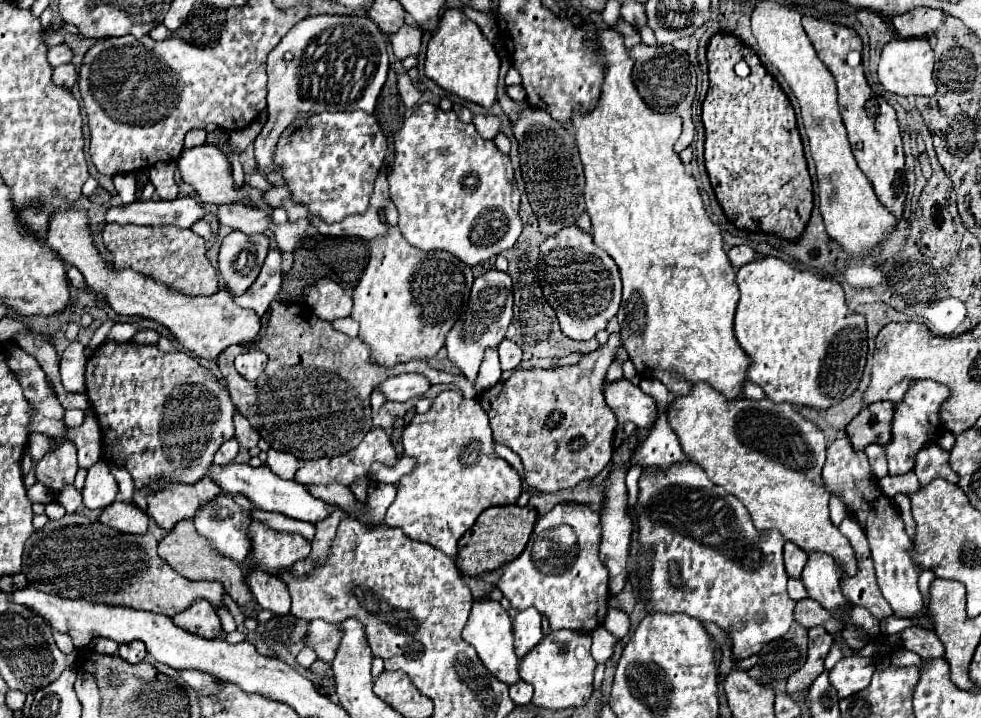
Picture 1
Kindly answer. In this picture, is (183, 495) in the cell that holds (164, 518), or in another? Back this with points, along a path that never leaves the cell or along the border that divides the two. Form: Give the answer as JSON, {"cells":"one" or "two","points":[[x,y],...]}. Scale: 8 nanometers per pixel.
{"cells":"one","points":[[178,509]]}

